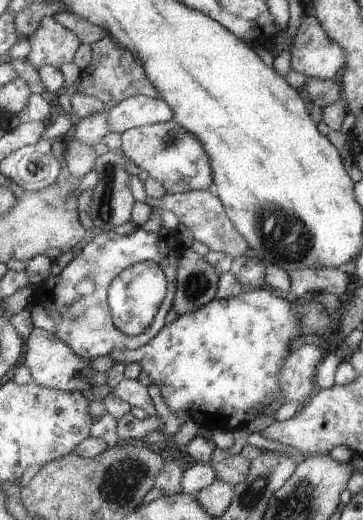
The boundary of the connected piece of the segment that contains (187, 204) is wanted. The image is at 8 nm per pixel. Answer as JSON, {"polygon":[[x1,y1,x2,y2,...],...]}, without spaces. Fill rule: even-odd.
{"polygon":[[213,188,209,190,192,190,187,193,168,194,164,198,152,199,148,197,146,203,151,207,156,205,164,208,166,212,174,212,189,229,195,241,208,244,212,251,226,252,226,254,231,254,234,259,251,252,248,239,244,238,243,234,240,234,235,223,228,216,224,203,218,198]]}

